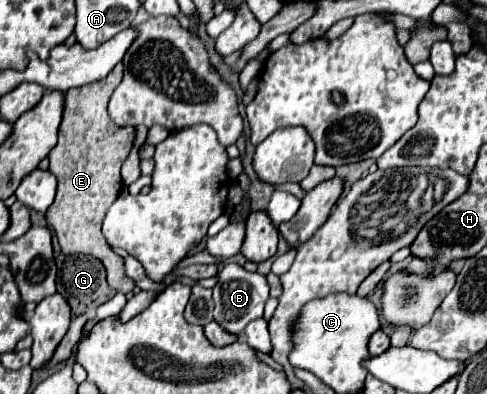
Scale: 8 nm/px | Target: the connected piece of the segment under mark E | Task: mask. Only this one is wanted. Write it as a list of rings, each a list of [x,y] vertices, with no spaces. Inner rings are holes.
[[[122,63],[110,75],[94,85],[70,89],[64,95],[64,111],[60,123],[58,145],[50,151],[50,173],[58,179],[54,205],[48,209],[48,227],[54,229],[62,253],[84,253],[102,261],[108,275],[108,285],[120,293],[130,293],[134,281],[126,277],[122,259],[106,243],[100,225],[106,209],[116,201],[122,191],[120,167],[132,149],[134,127],[118,127],[108,119],[108,97],[122,81]],[[110,153],[110,155],[108,155]]]

